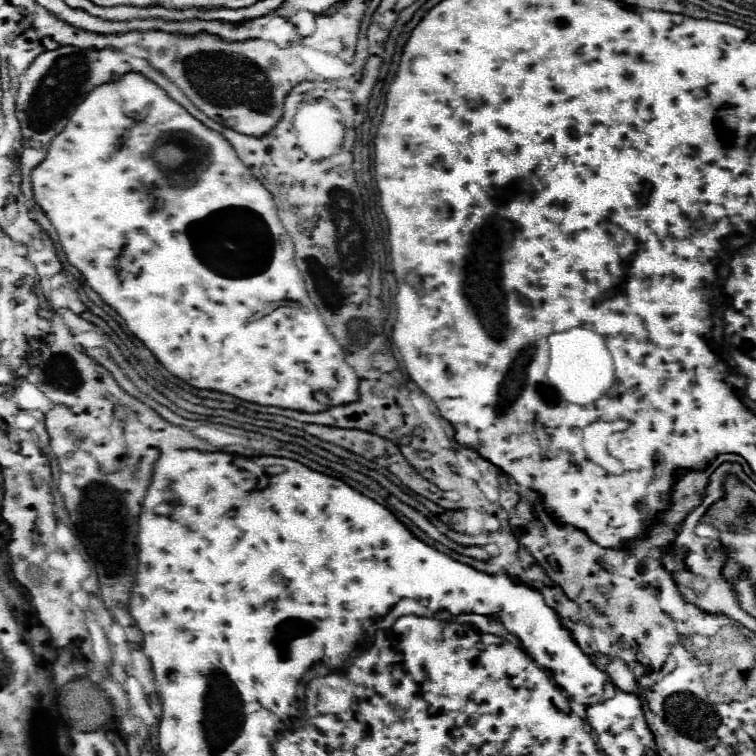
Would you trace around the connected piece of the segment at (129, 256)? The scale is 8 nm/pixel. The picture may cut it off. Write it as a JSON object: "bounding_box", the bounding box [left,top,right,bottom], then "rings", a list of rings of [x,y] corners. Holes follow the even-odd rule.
{"bounding_box":[32,72,358,412],"rings":[[[128,72],[128,76],[120,76],[120,80],[112,80],[112,84],[100,84],[92,92],[88,92],[88,96],[80,102],[76,112],[70,116],[66,128],[50,142],[46,158],[32,170],[34,200],[46,212],[48,220],[56,228],[58,238],[60,238],[60,246],[62,246],[68,262],[72,266],[76,266],[82,272],[88,286],[94,292],[98,292],[100,298],[106,304],[110,304],[124,318],[128,330],[146,344],[146,348],[152,352],[158,362],[168,372],[182,378],[184,382],[188,382],[194,388],[218,390],[218,392],[236,396],[236,398],[246,400],[246,402],[256,402],[256,404],[264,404],[264,406],[292,408],[292,410],[300,410],[300,412],[322,412],[322,410],[328,410],[328,408],[338,406],[338,404],[354,402],[358,398],[358,394],[356,394],[358,376],[356,376],[354,368],[348,366],[348,362],[344,360],[344,348],[328,332],[322,316],[318,314],[316,306],[310,302],[310,298],[306,294],[304,280],[302,280],[302,276],[300,276],[300,272],[294,264],[292,240],[290,240],[288,232],[284,230],[284,226],[282,226],[282,222],[276,214],[272,194],[240,162],[240,158],[236,156],[233,147],[228,152],[222,152],[222,144],[226,144],[226,142],[218,132],[208,130],[200,120],[192,118],[188,112],[184,112],[182,116],[174,114],[174,108],[182,108],[182,106],[176,104],[158,84],[154,84],[152,80],[144,80],[144,76],[140,76],[140,72]],[[167,132],[184,132],[186,136],[198,138],[200,146],[206,152],[208,164],[204,166],[204,170],[196,178],[196,184],[190,186],[190,188],[172,188],[164,180],[162,170],[158,170],[156,164],[154,164],[154,158],[152,158],[153,147],[156,146],[159,138]],[[158,198],[162,198],[162,208],[160,210],[156,208]],[[289,303],[296,303],[297,305],[300,303],[300,306],[304,306],[306,310],[285,306]],[[260,312],[270,312],[270,314],[264,314],[264,316],[256,318],[254,314]]]}

